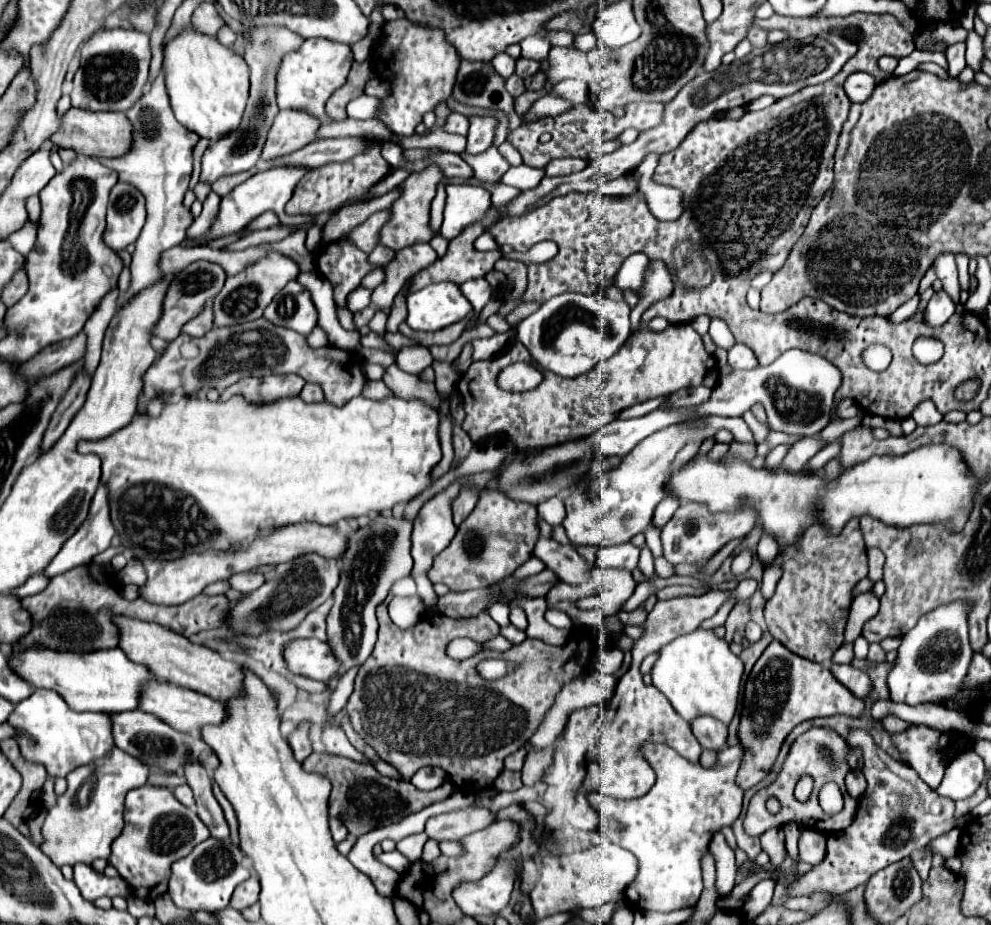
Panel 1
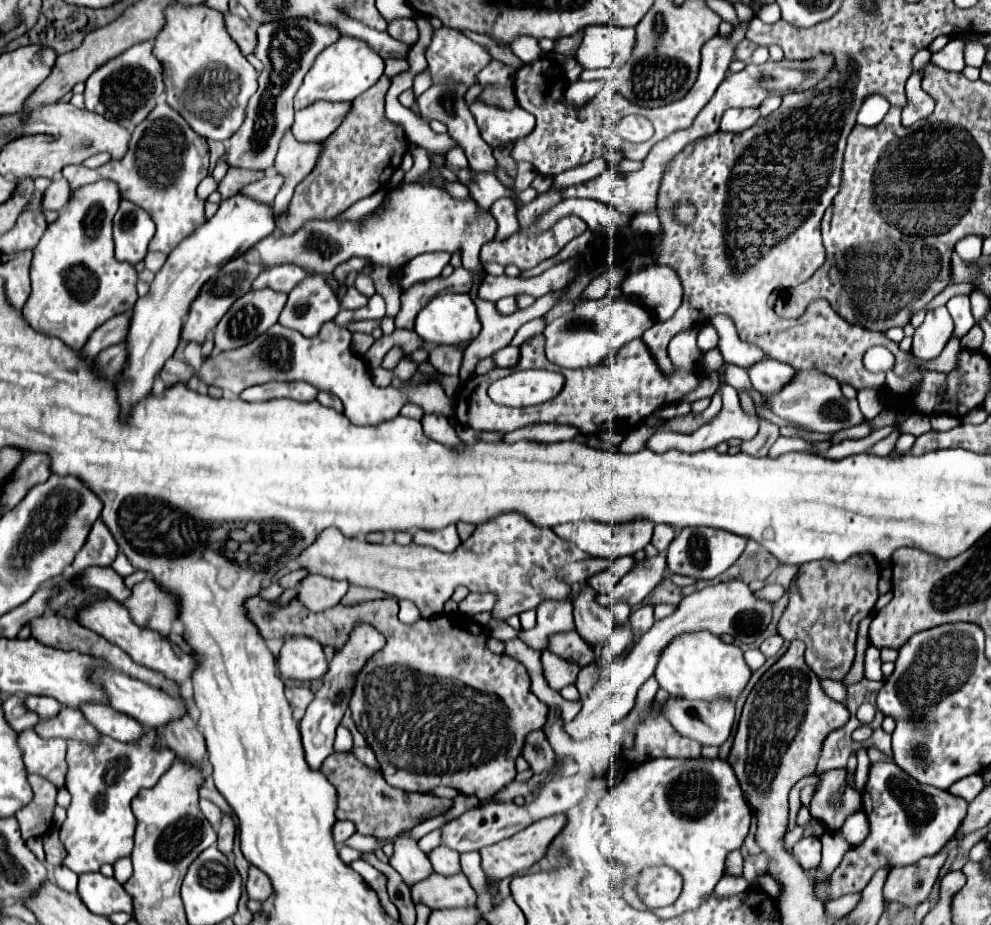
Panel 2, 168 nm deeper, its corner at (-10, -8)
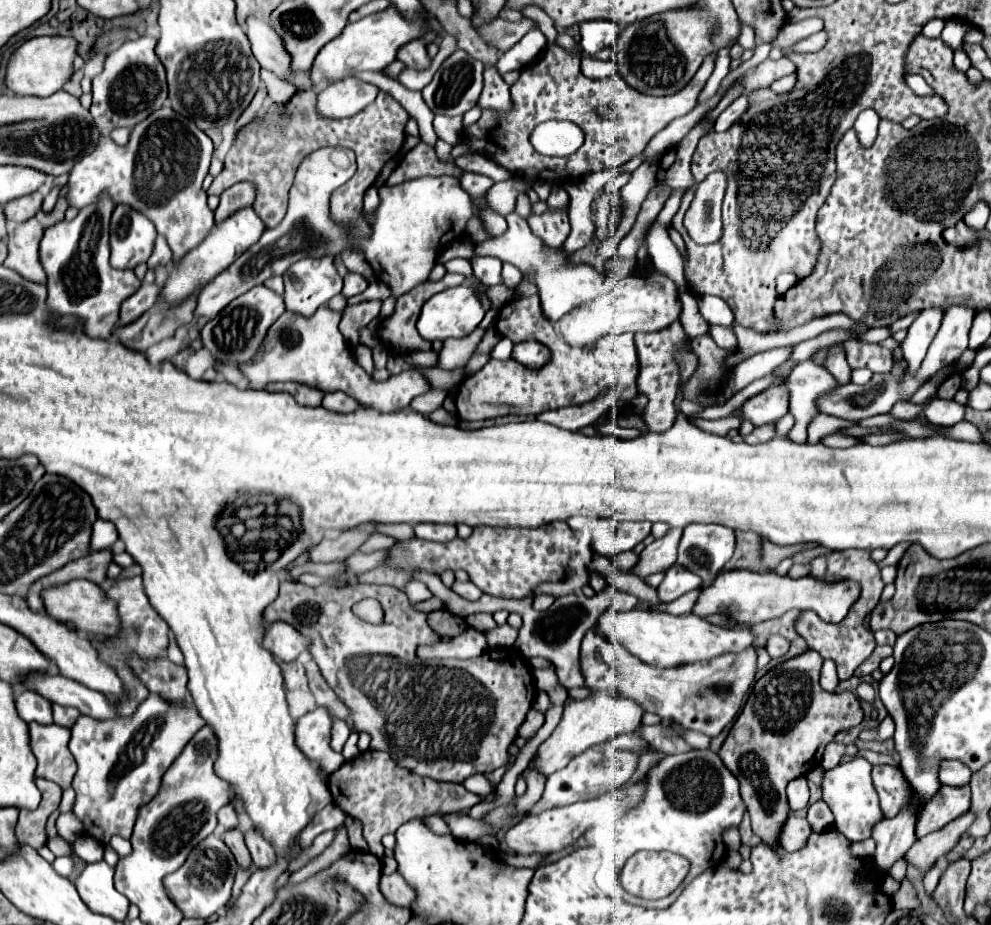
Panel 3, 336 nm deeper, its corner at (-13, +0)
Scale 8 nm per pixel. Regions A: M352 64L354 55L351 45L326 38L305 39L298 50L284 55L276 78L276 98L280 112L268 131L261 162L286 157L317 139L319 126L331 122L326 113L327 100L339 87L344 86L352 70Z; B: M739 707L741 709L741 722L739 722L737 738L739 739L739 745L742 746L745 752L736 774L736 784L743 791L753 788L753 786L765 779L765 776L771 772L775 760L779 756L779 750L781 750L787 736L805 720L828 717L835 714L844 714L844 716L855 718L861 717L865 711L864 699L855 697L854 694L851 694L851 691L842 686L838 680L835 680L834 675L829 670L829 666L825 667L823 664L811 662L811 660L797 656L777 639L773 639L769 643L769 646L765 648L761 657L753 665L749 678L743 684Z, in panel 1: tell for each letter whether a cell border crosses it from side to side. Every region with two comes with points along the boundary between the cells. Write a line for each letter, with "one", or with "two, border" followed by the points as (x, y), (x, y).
A: two, border (280, 109), (302, 109), (322, 122)
B: one

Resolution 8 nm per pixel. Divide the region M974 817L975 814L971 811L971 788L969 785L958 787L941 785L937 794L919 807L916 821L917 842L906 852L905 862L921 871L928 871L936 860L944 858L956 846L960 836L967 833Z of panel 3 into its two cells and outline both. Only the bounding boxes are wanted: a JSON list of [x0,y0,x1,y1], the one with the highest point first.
[[916,785,971,839],[905,811,974,871]]

